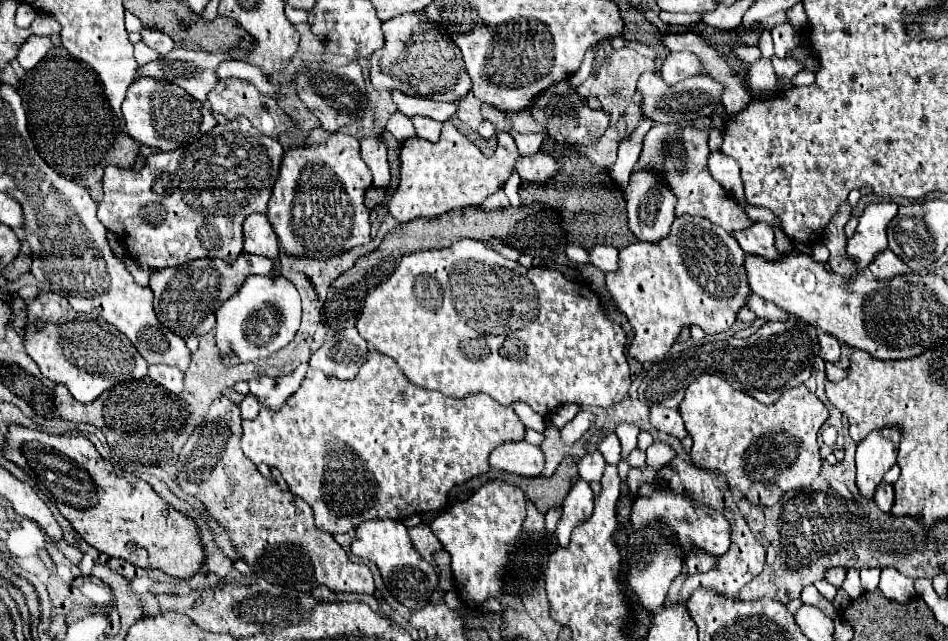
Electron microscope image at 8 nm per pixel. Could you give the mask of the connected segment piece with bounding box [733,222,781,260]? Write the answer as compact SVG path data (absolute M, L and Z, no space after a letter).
M755 222L753 226L749 226L749 230L739 230L733 236L739 242L739 246L749 254L759 254L767 260L781 258L781 254L775 248L775 242L773 242L773 228L769 224Z

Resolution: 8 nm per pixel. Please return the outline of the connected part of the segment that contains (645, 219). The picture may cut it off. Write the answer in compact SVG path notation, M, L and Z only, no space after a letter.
M653 170L633 172L629 186L625 188L625 202L627 202L627 214L629 214L629 228L639 240L657 242L669 234L669 228L675 220L677 196L669 190L669 184L661 174L653 174Z

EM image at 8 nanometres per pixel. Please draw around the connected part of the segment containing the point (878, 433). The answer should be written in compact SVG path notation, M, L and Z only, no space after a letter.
M893 426L875 430L857 446L857 486L865 498L875 494L885 472L897 462L901 432Z

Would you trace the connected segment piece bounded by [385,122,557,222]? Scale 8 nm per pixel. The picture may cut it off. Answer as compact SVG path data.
M451 122L443 124L441 140L435 144L423 138L405 140L401 144L401 182L385 204L387 212L391 212L397 222L409 222L423 216L435 218L455 208L483 204L489 194L497 192L507 182L513 170L517 170L521 174L521 180L527 182L547 182L557 172L557 164L549 154L537 152L529 158L521 158L517 154L513 138L507 132L497 134L497 140L497 150L489 158Z

